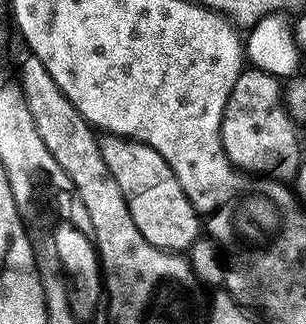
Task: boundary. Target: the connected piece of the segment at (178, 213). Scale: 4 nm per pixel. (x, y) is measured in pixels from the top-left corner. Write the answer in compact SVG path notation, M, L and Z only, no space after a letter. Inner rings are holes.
M101 134L98 139L100 159L106 161L106 169L118 181L122 197L138 225L138 233L163 251L184 253L202 235L202 219L196 214L196 207L186 197L182 185L174 177L174 169L166 165L159 153L150 149L150 145L133 139L124 139L120 135Z

